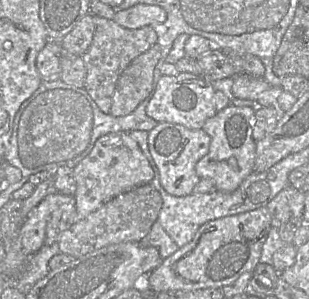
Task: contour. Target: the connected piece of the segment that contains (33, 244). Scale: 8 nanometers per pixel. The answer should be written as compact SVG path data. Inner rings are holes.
M58 191L47 195L23 220L18 237L28 257L45 245L47 222L52 212L63 203L63 195Z

